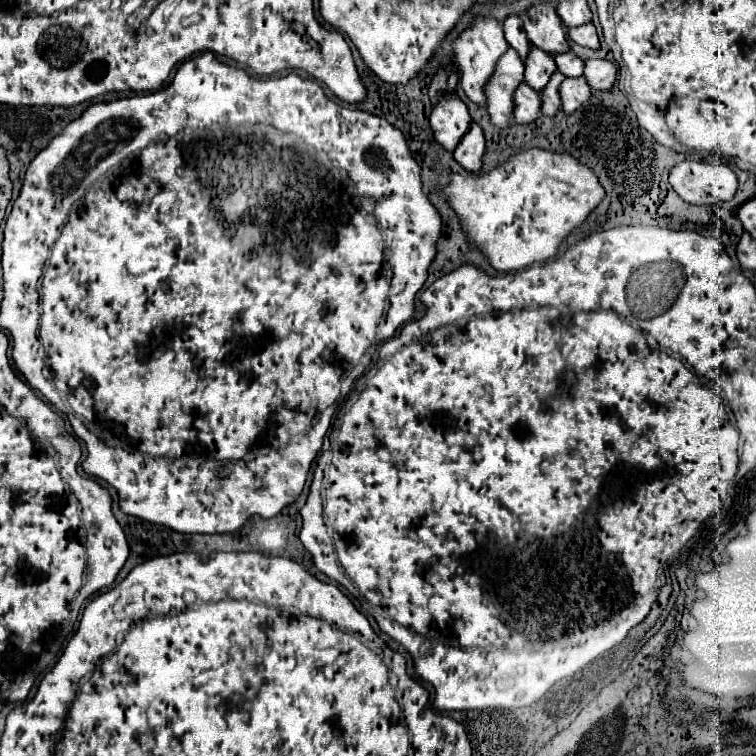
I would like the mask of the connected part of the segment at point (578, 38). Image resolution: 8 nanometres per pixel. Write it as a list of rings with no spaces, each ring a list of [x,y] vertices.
[[[583,24],[583,28],[569,28],[569,36],[579,46],[599,50],[599,38],[597,38],[597,30],[593,24]]]

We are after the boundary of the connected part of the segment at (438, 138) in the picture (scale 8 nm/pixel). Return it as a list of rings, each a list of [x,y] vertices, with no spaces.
[[[453,94],[449,100],[441,100],[437,108],[431,112],[431,130],[435,142],[445,148],[447,152],[453,152],[461,138],[469,132],[471,116],[467,112],[467,106]]]

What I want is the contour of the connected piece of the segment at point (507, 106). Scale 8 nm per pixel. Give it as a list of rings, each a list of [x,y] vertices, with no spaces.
[[[509,50],[501,64],[497,64],[497,72],[493,74],[493,80],[485,86],[487,94],[487,110],[491,116],[491,124],[495,128],[507,128],[513,118],[513,94],[517,86],[523,82],[525,66],[519,60],[517,52]]]

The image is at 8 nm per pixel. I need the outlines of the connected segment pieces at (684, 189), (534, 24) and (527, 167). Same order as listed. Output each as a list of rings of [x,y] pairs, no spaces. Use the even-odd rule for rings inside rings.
[[[681,162],[671,170],[669,182],[689,204],[719,204],[731,200],[737,192],[735,172],[727,166],[709,162]]]
[[[539,4],[527,12],[525,32],[533,46],[541,48],[543,52],[557,56],[569,52],[569,44],[565,38],[565,30],[561,18],[549,4]]]
[[[539,148],[519,152],[511,156],[507,164],[501,164],[499,168],[487,174],[467,178],[451,174],[451,180],[445,184],[441,192],[449,198],[453,210],[459,214],[461,224],[469,234],[469,240],[477,248],[481,248],[481,252],[489,258],[491,266],[499,272],[519,270],[533,262],[543,262],[551,258],[557,252],[559,242],[575,226],[579,226],[587,218],[587,214],[605,198],[603,186],[589,168],[579,164],[569,154],[553,154]]]

